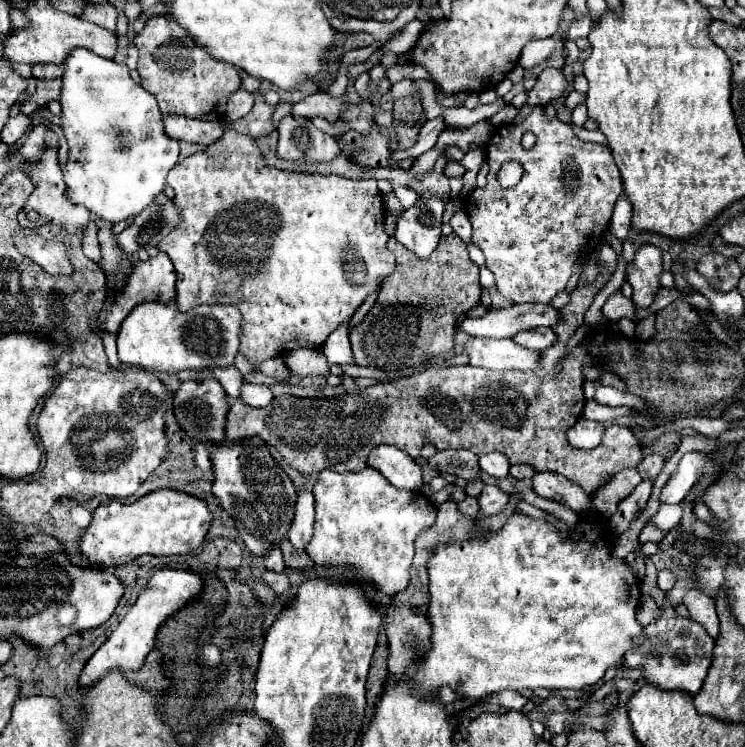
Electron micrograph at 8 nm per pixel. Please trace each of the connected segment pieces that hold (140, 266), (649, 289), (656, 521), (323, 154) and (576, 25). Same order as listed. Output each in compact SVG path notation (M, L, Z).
M158 253L156 257L150 257L146 261L138 261L134 265L134 271L124 287L124 291L116 297L106 321L104 321L104 329L108 333L118 333L122 321L128 317L128 313L140 305L140 303L146 303L146 301L158 301L158 303L172 303L174 301L174 283L176 283L176 271L174 271L174 265L172 261L166 257L166 253Z
M644 245L636 253L632 265L628 265L628 283L632 285L632 301L638 309L646 309L652 305L656 291L660 289L660 273L662 273L662 249L654 245Z
M660 505L656 515L650 517L648 523L656 525L664 533L670 533L672 521L680 521L680 519L682 519L682 507L680 505Z
M284 117L278 127L280 139L276 155L280 159L288 159L294 163L324 163L332 161L340 147L336 139L318 131L308 119L304 117Z
M576 19L570 29L564 33L564 39L570 39L570 41L576 41L580 37L588 37L592 29L592 19Z

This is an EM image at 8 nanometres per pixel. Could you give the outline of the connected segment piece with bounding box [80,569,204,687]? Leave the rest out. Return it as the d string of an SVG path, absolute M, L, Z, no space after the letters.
M160 569L154 573L154 577L148 581L148 585L140 591L138 601L132 605L132 609L126 613L122 623L116 627L116 631L106 639L106 643L88 659L82 675L80 685L90 687L98 683L102 677L112 673L114 669L130 671L140 669L144 665L146 655L154 649L156 633L160 625L174 615L180 607L188 605L188 601L196 599L202 593L202 577L190 571L176 571L176 569Z

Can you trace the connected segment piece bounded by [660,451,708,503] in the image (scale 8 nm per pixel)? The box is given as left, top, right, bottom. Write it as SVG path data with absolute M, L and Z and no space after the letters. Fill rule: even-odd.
M696 451L686 453L678 461L676 473L662 487L660 503L680 503L688 495L688 491L694 487L694 483L698 481L700 471L706 465L706 461L708 461L708 457L704 453L696 453Z

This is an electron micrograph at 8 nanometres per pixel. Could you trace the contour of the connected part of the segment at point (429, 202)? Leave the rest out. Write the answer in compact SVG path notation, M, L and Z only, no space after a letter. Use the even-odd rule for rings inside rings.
M426 199L404 211L394 237L418 257L430 257L442 237L444 199Z

